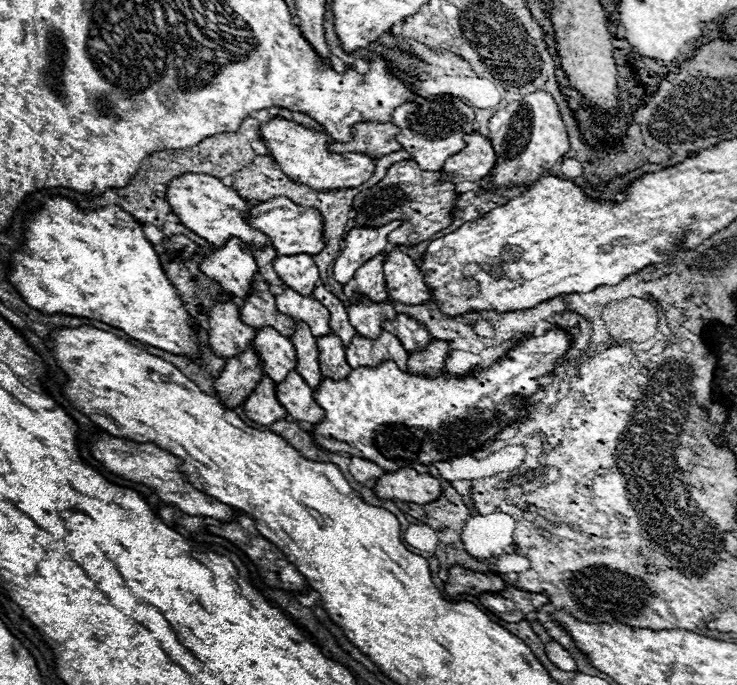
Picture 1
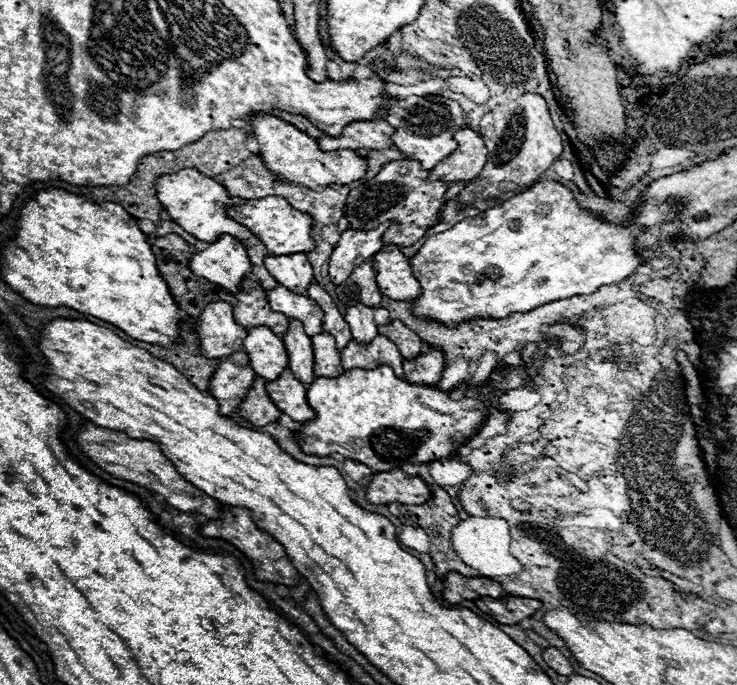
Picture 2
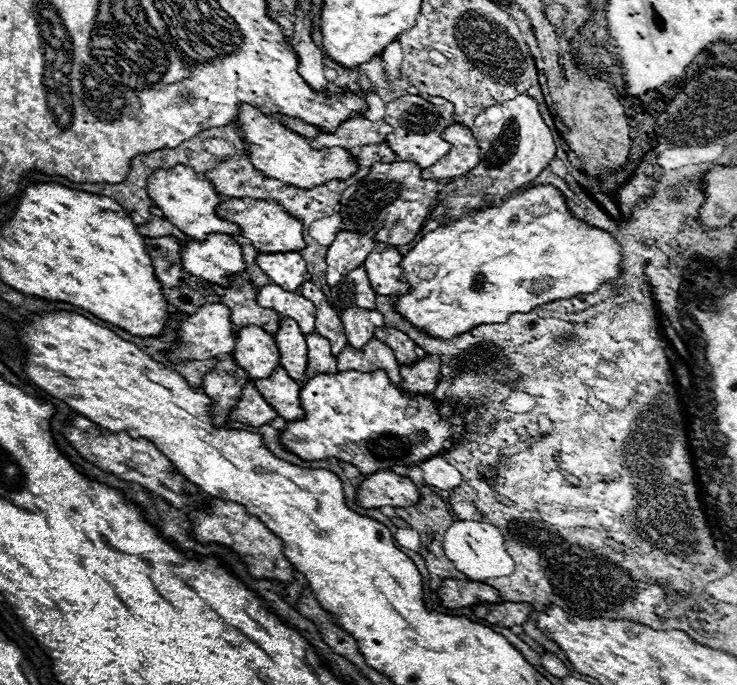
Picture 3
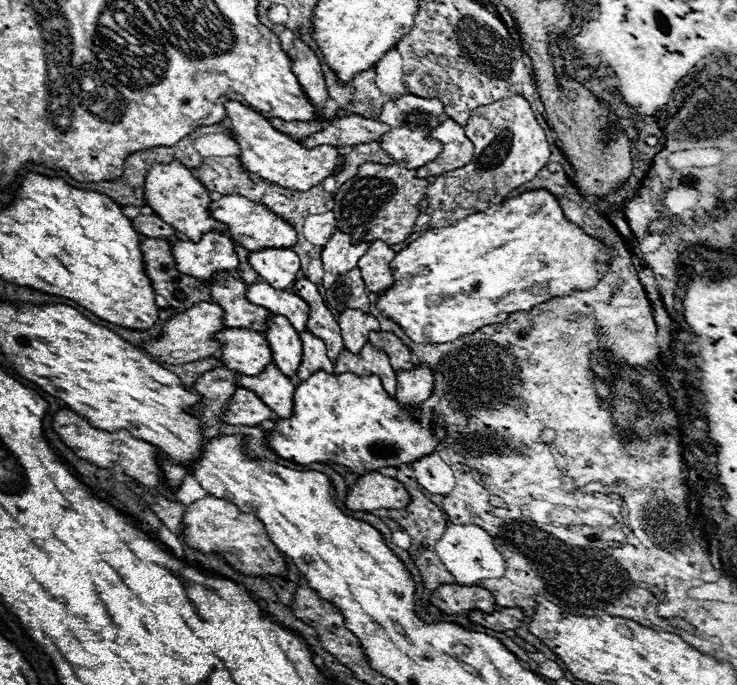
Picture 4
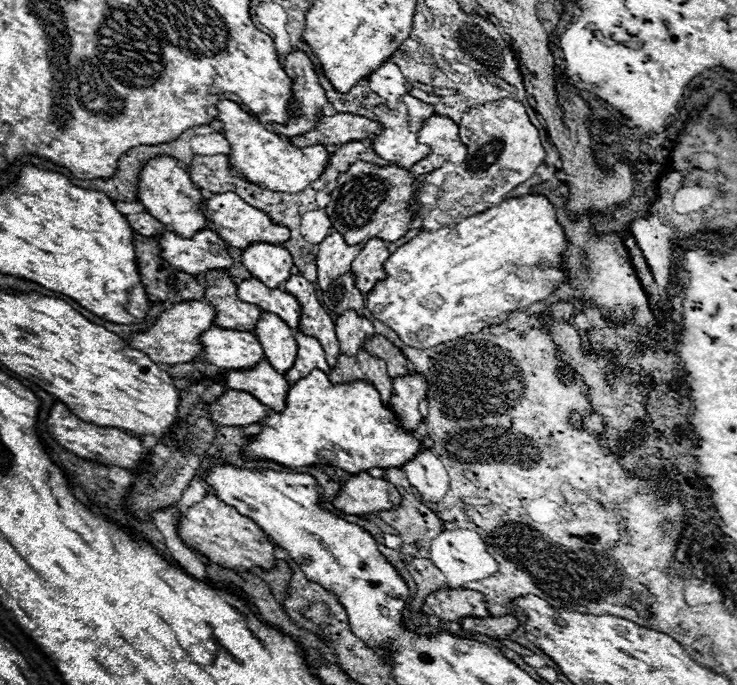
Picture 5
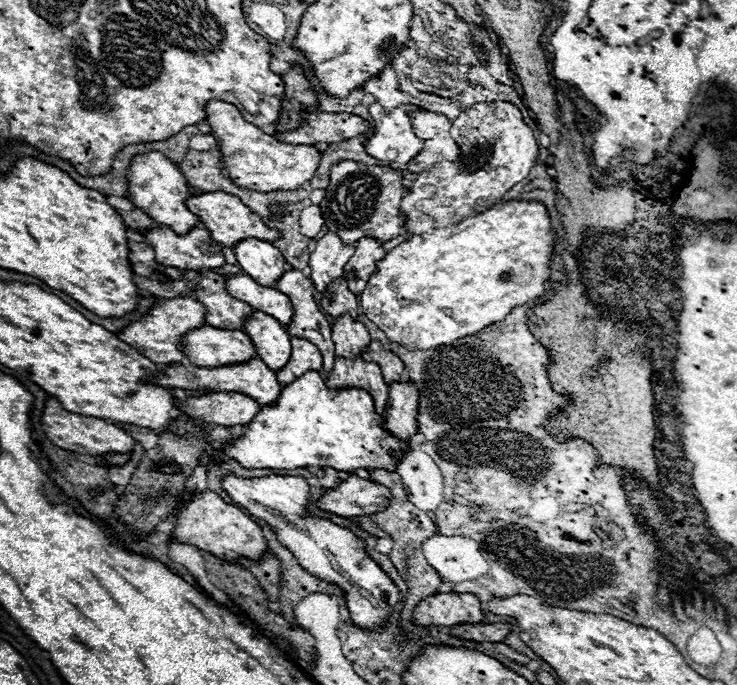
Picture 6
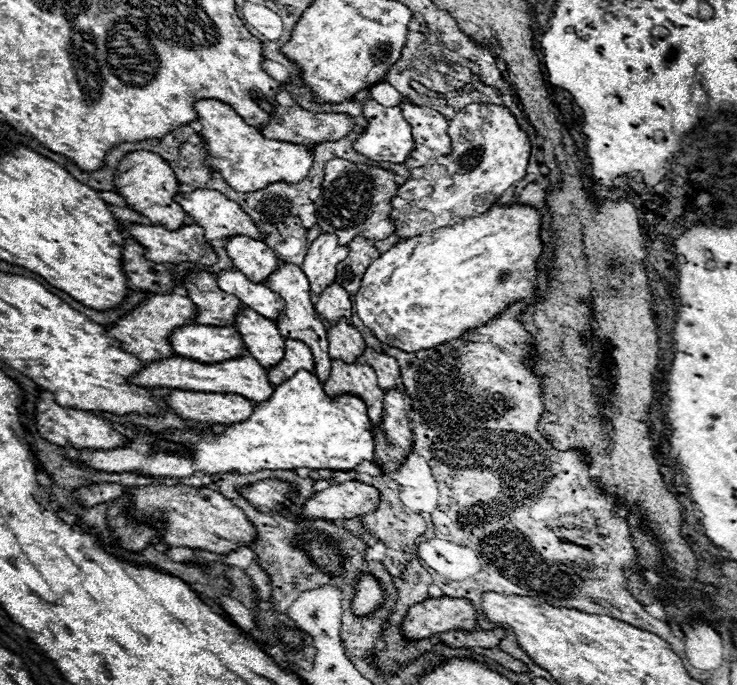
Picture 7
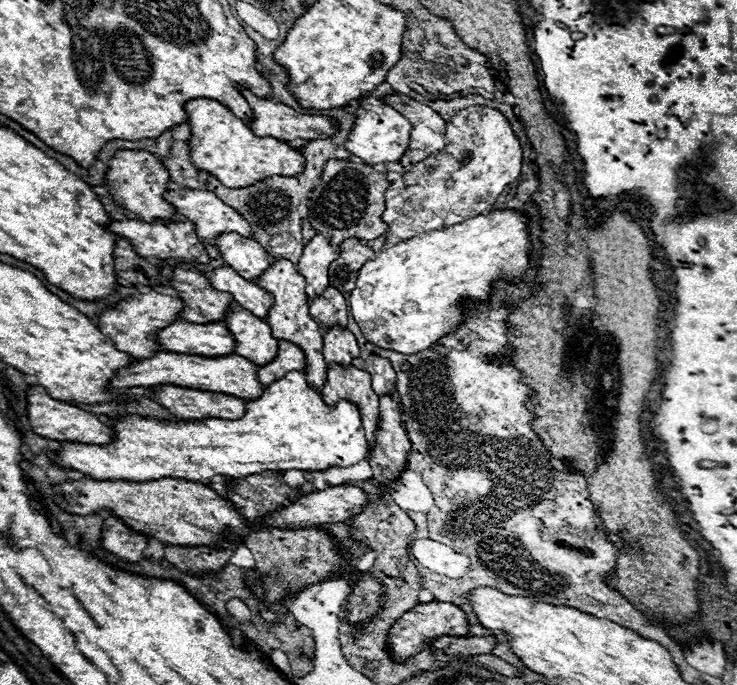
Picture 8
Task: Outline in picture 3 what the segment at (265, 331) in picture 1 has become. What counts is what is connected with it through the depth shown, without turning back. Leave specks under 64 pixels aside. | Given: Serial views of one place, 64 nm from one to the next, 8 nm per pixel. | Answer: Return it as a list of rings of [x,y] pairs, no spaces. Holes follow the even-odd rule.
[[[258,326],[236,328],[236,346],[232,350],[234,364],[244,368],[250,378],[268,378],[278,362],[278,348],[272,334]]]

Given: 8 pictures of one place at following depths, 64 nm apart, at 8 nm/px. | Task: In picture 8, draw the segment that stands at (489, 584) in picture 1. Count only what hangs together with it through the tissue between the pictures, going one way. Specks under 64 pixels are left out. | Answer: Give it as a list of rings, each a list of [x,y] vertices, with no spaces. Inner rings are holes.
[[[428,602],[428,604],[416,604],[412,610],[408,610],[402,618],[398,618],[392,624],[392,630],[388,632],[388,650],[392,654],[392,660],[396,664],[404,664],[414,654],[422,652],[422,646],[430,644],[434,638],[440,636],[466,636],[468,622],[466,614],[448,602]]]

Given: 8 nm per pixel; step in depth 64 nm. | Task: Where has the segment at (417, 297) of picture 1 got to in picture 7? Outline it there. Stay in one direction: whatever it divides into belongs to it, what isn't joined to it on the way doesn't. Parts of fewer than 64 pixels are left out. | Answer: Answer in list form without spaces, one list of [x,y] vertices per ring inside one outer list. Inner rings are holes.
[[[354,238],[352,242],[348,242],[348,258],[344,258],[344,262],[338,262],[336,266],[336,278],[334,282],[340,284],[346,292],[354,294],[354,290],[360,288],[362,282],[362,274],[366,272],[368,264],[380,256],[380,252],[374,248],[374,244],[366,238]]]

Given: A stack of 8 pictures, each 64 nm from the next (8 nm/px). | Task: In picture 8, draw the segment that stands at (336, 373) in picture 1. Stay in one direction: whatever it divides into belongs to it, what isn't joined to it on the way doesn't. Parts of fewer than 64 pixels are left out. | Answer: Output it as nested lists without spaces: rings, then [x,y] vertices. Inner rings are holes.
[[[280,340],[276,358],[264,366],[258,366],[258,382],[268,384],[292,370],[302,370],[306,366],[304,362],[304,352],[296,344]]]

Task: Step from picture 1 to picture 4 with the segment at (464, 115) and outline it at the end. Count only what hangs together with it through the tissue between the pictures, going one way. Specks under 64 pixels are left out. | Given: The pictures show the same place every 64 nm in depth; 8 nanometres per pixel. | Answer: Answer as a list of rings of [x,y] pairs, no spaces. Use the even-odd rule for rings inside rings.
[[[414,94],[400,96],[398,100],[392,100],[392,102],[384,104],[382,110],[380,110],[380,122],[390,126],[388,134],[384,134],[384,138],[380,138],[380,148],[392,160],[404,162],[408,168],[424,166],[424,164],[436,160],[436,156],[442,152],[442,144],[440,142],[428,140],[428,132],[432,128],[436,128],[446,118],[448,116],[444,114],[444,106],[438,100],[420,98],[420,96],[414,96]]]

